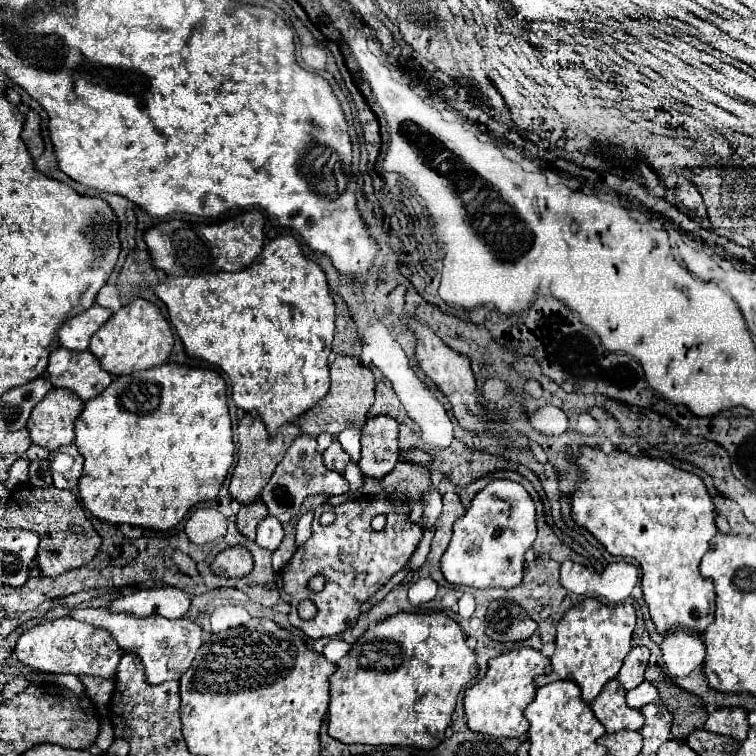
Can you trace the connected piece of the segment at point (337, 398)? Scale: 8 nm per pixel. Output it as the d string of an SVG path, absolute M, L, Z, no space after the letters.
M337 356L335 362L331 364L331 388L327 392L327 396L309 412L305 412L299 418L299 426L305 434L309 436L319 436L321 432L329 432L329 434L339 434L347 428L357 428L361 430L363 424L369 418L369 408L375 402L375 380L373 380L373 372L363 366L357 358L349 358L349 356Z

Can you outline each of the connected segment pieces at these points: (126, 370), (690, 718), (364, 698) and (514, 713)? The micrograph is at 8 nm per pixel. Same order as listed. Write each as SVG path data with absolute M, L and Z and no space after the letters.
M133 298L119 312L115 312L91 338L89 352L101 362L101 366L113 374L131 374L137 370L153 368L167 362L173 350L173 332L161 310L143 298Z
M649 666L645 670L645 680L659 690L661 704L667 706L667 710L671 712L671 734L675 740L687 740L691 732L703 728L707 720L707 710L697 694L675 686L675 682L663 672L661 666Z
M399 612L383 622L379 622L373 630L367 630L349 650L345 658L337 664L337 672L329 678L331 682L331 702L329 702L329 736L345 742L345 744L391 744L391 746L413 746L413 748L423 748L431 750L435 748L443 738L445 738L445 728L451 722L451 714L455 710L457 696L463 686L467 686L479 672L479 666L475 662L475 652L467 646L465 634L461 632L459 624L451 620L445 614L409 614L409 612Z
M517 648L489 660L489 670L479 684L465 690L465 716L467 726L473 732L499 736L499 738L519 738L529 730L529 722L523 716L527 704L535 698L533 678L539 674L549 674L551 664L539 650Z

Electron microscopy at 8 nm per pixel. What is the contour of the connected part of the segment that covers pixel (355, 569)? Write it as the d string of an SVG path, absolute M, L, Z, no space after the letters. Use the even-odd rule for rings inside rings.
M375 494L373 502L367 500L353 500L343 502L331 508L335 512L335 520L329 526L319 524L319 508L315 510L313 518L313 536L295 550L293 558L285 564L281 576L285 584L285 592L289 594L289 622L303 630L311 638L325 638L335 636L347 628L351 628L357 622L361 604L377 592L393 574L397 574L415 552L423 528L419 524L413 524L407 520L407 508L395 508L385 494ZM377 514L387 514L387 524L381 532L375 532L371 528L371 520ZM323 574L327 578L327 586L323 592L315 594L309 592L307 582L311 576ZM301 600L313 600L319 608L315 620L305 622L297 614L297 606Z

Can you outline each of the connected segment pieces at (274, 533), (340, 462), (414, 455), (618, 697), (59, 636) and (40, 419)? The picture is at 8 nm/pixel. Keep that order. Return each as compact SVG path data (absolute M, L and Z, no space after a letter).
M267 516L257 528L257 544L267 550L277 550L283 540L283 526L273 516Z
M333 442L325 452L323 452L323 460L325 460L325 466L329 470L335 470L335 472L343 472L345 466L351 462L347 452L341 448L339 442Z
M411 450L411 452L405 452L405 454L401 454L401 458L403 458L403 460L409 460L409 462L423 464L423 466L427 466L427 464L431 462L431 456L427 456L427 452L423 452L423 450Z
M609 680L603 686L599 696L591 702L591 710L609 734L619 730L641 730L645 722L639 710L625 704L625 690L617 680Z
M69 616L47 620L23 632L17 640L13 654L21 664L27 664L35 670L53 674L75 674L75 676L81 674L115 676L117 664L121 660L121 648L105 630L93 628L83 622L75 622Z
M53 388L47 396L37 402L27 420L31 440L49 452L59 446L71 444L75 438L73 422L83 410L83 402L65 388Z

